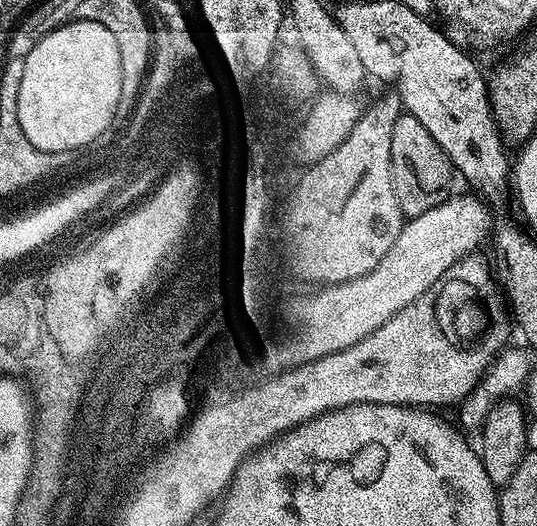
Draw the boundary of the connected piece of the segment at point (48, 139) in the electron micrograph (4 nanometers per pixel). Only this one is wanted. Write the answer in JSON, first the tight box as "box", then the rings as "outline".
{"box":[18,18,122,153],"outline":[[[77,18],[70,24],[63,24],[60,28],[55,28],[50,34],[46,34],[36,43],[34,50],[30,50],[30,54],[22,61],[22,78],[18,86],[19,92],[22,93],[22,114],[24,117],[24,132],[29,138],[29,142],[33,144],[38,153],[43,152],[76,152],[84,148],[87,144],[92,144],[108,127],[112,124],[112,114],[116,110],[116,103],[122,99],[120,90],[120,55],[118,54],[118,46],[114,42],[114,36],[110,34],[110,30],[106,30],[106,26],[102,26],[93,20]]]}

